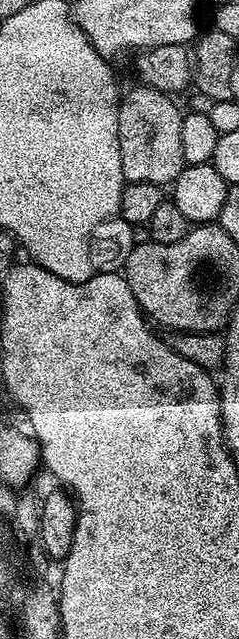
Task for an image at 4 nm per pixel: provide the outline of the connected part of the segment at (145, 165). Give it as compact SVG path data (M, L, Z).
M135 85L135 90L125 91L118 104L118 139L120 164L126 182L147 182L165 187L173 183L183 168L180 152L180 124L183 111L171 95L153 90L150 86Z

